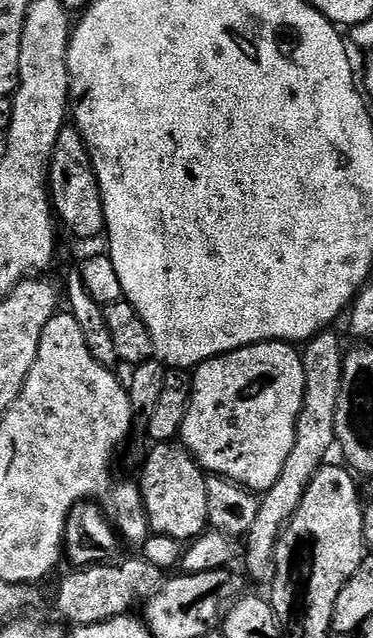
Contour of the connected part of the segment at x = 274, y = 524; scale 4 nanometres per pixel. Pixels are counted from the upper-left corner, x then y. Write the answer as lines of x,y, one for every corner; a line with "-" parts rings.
327,329
309,340
300,354
304,365
304,405
296,421
296,441
292,445
292,453
288,453
288,461
284,461
284,469
280,469
276,485
261,496
260,513
256,513
256,522
244,537
246,571
254,579
269,580
273,576
274,554
282,530
296,509
300,509
300,501
304,501
304,493
312,477
316,477
321,467
327,466
329,459
326,458
336,447
336,405
340,405
344,373
342,343
334,329

